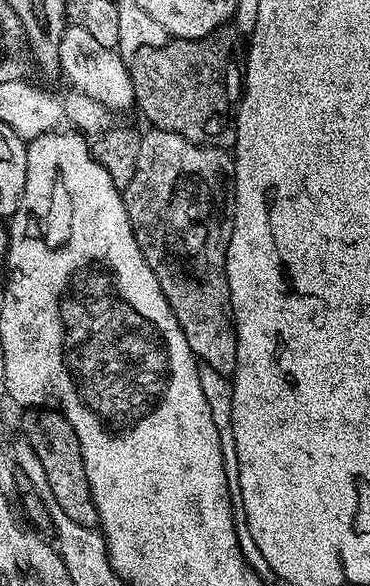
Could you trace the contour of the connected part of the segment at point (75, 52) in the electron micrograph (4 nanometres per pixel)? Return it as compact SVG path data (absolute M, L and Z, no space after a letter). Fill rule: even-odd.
M67 25L66 31L64 31L60 40L60 70L63 75L66 73L67 80L74 85L71 87L77 93L92 96L92 100L104 104L107 110L111 112L131 109L134 106L134 89L132 88L127 59L115 48L104 48L104 44L97 42L89 32L84 32L84 28Z

